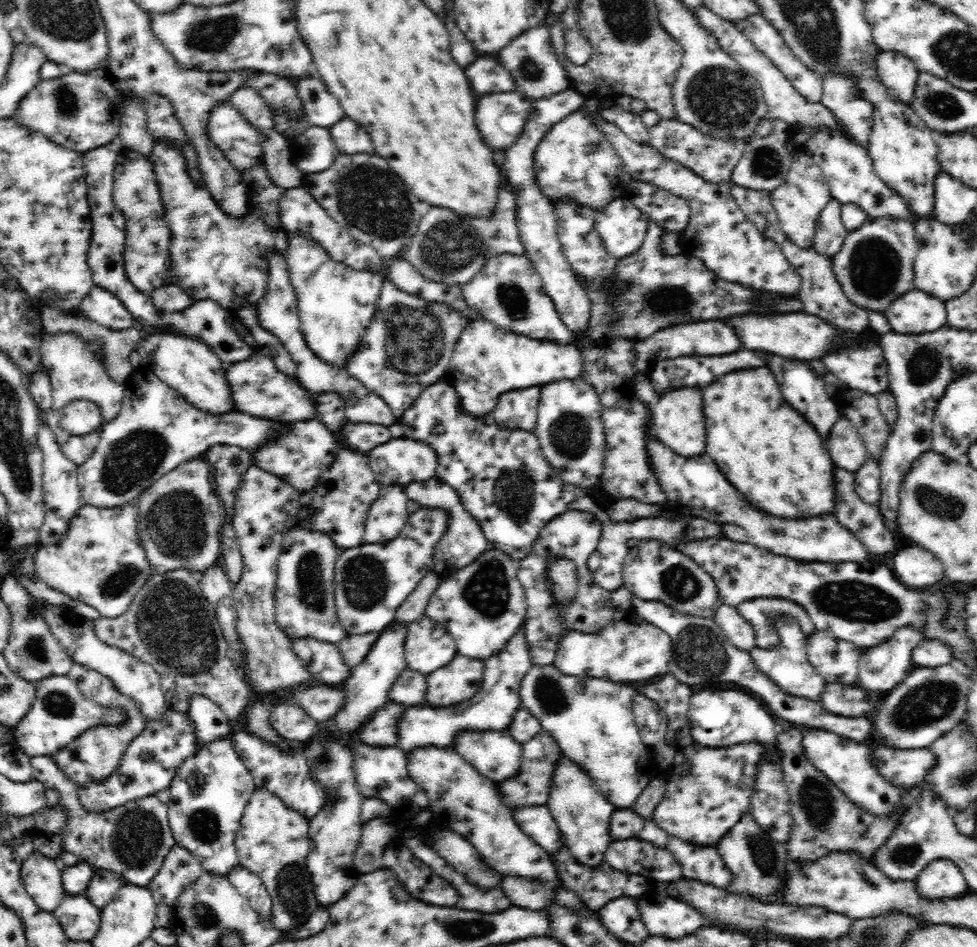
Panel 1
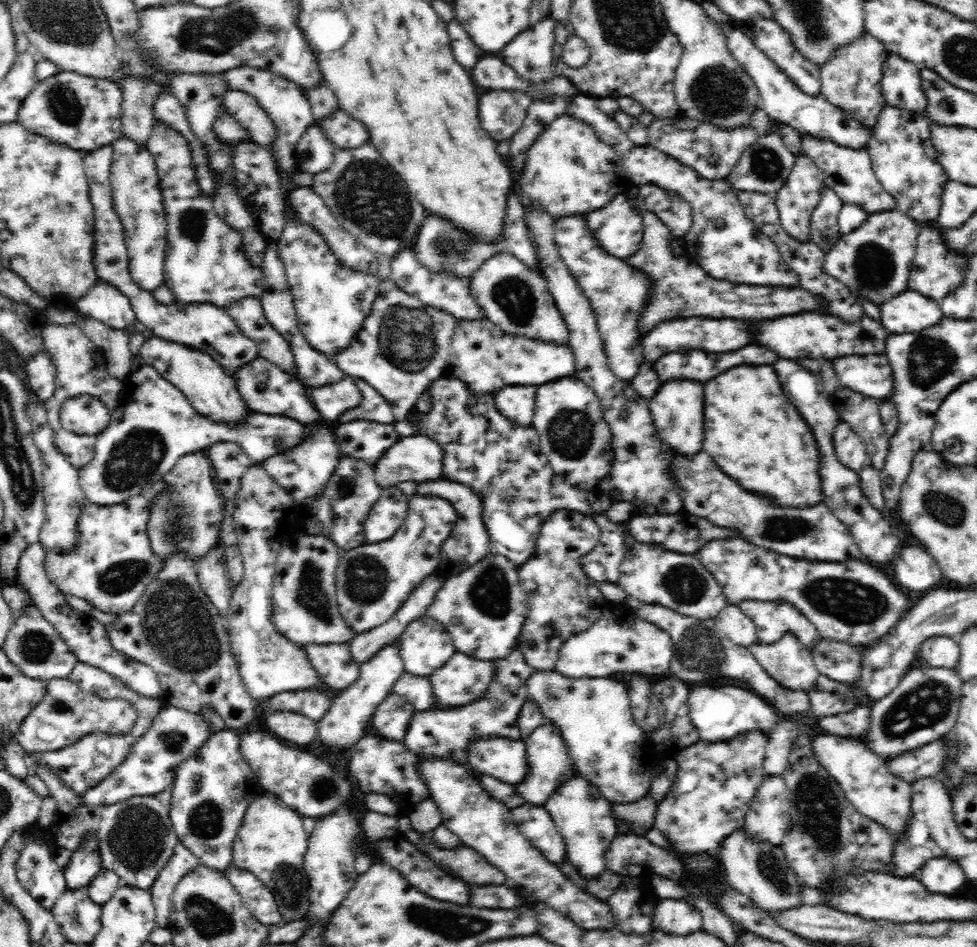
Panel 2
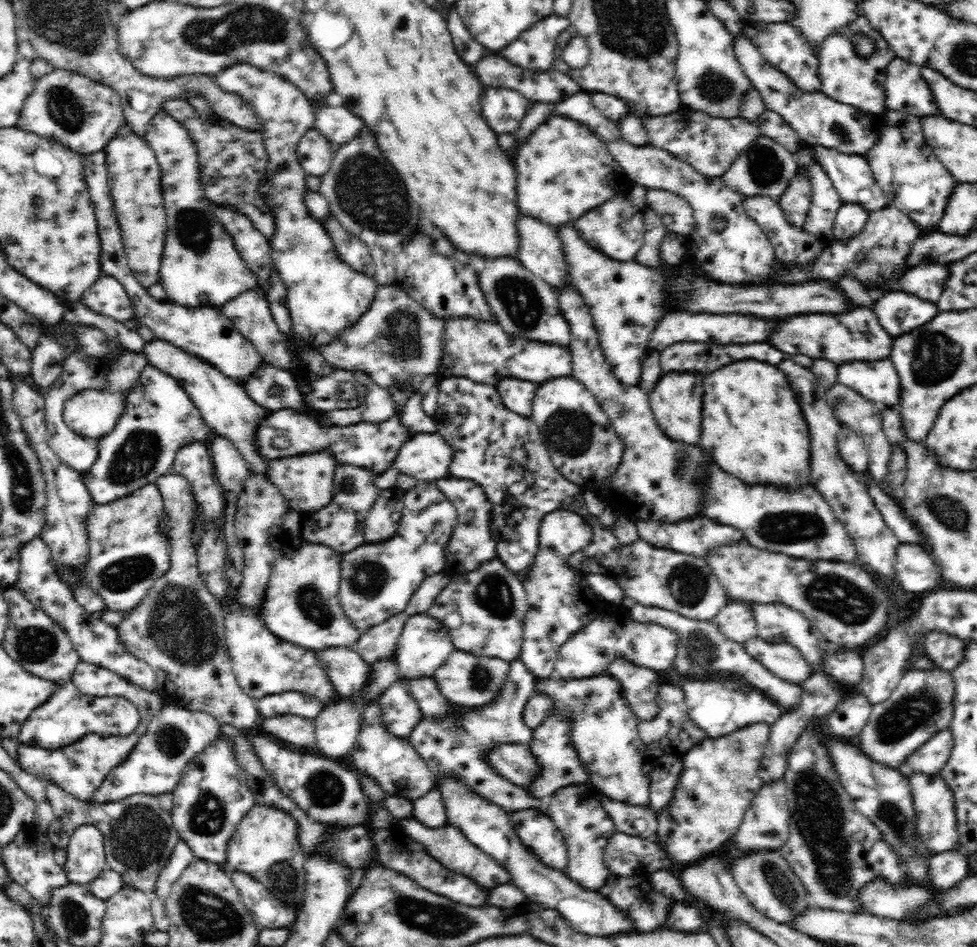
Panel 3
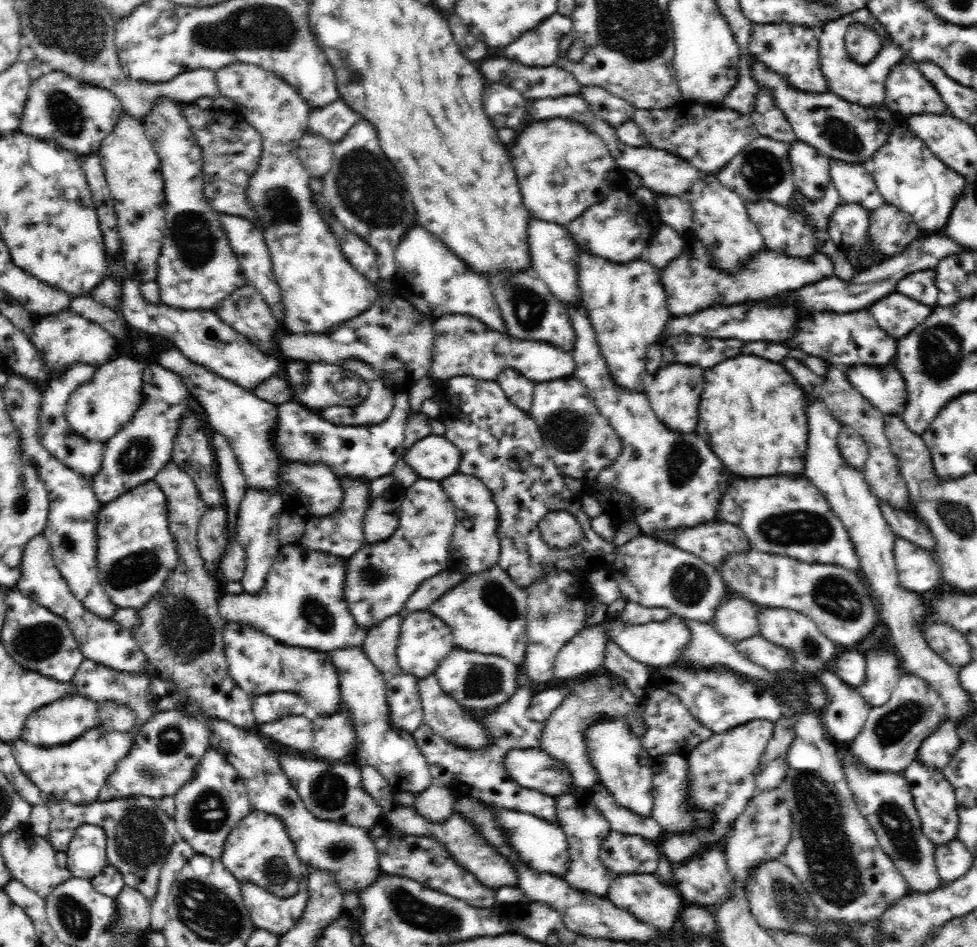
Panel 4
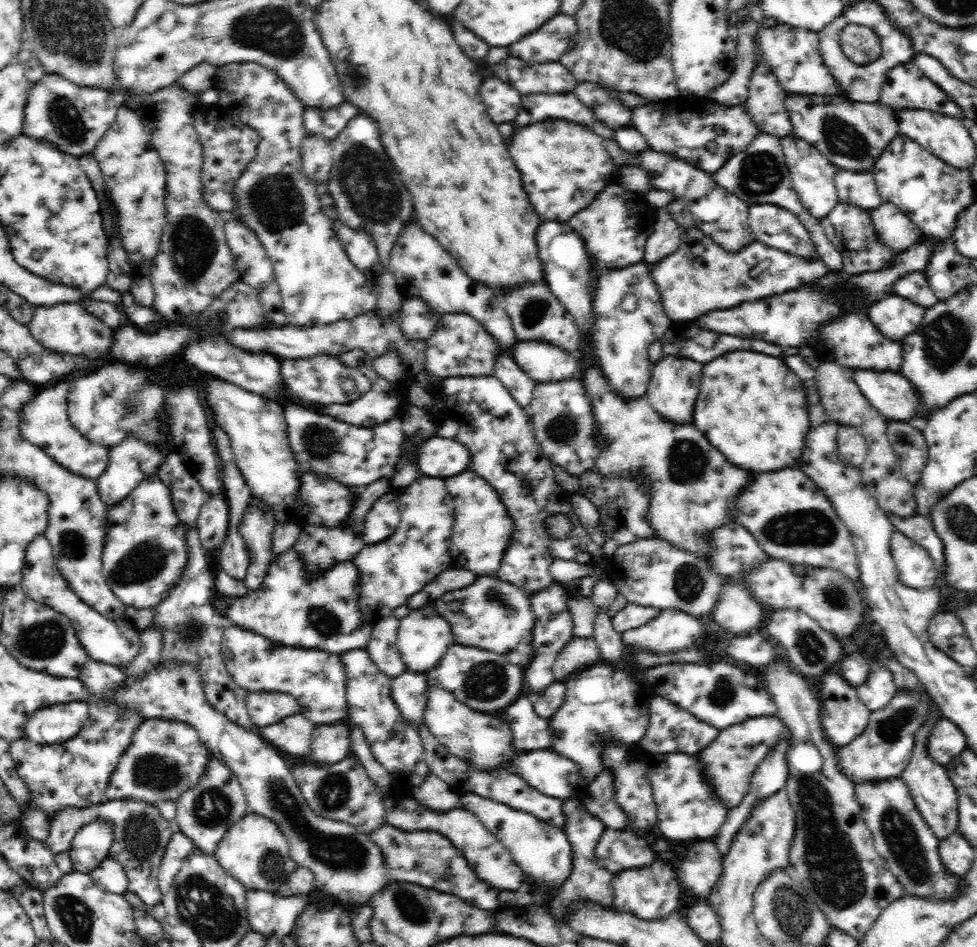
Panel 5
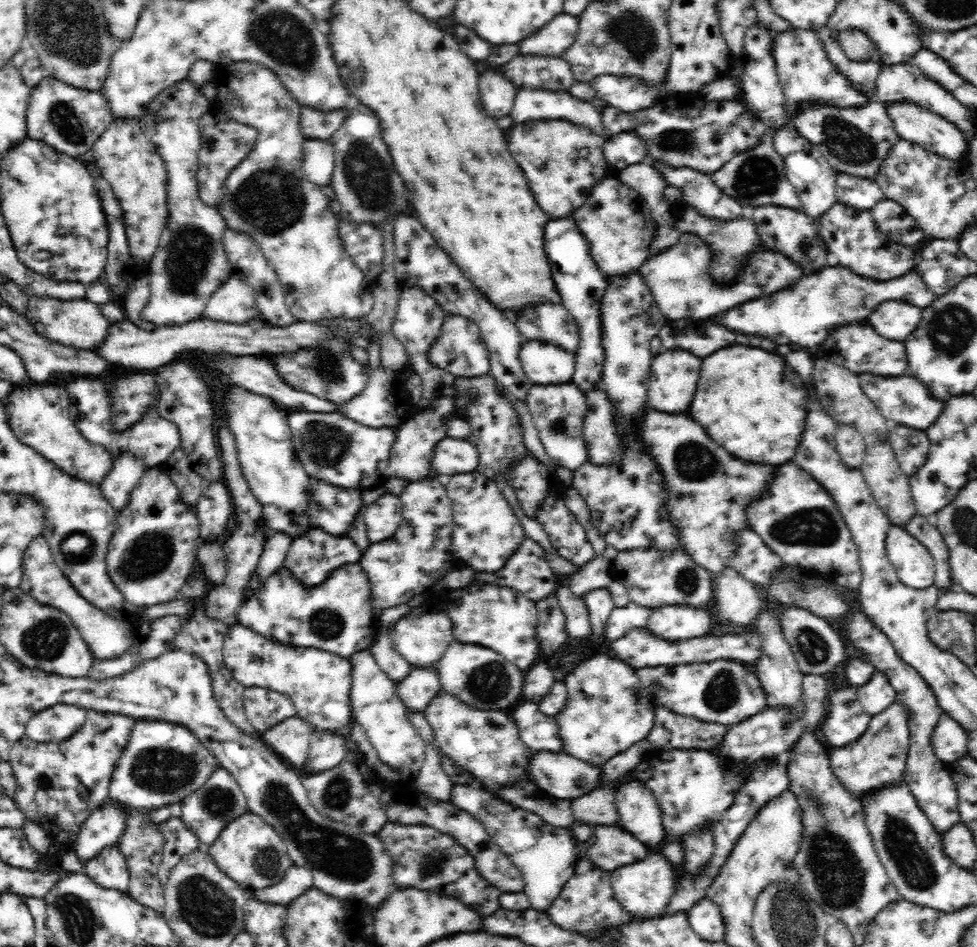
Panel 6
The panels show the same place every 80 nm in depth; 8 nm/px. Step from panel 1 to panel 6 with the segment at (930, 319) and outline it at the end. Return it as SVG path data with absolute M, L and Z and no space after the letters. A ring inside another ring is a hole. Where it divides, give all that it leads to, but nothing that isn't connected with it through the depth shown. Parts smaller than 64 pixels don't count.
M898 300L882 302L866 322L884 338L904 342L922 320L922 309Z

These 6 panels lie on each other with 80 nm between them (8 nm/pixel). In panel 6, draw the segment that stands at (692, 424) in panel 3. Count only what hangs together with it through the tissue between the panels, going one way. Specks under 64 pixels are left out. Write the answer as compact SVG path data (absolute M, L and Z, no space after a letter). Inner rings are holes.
M684 350L661 351L651 362L651 373L647 382L647 404L654 410L668 414L689 412L690 402L696 394L696 382L702 360Z

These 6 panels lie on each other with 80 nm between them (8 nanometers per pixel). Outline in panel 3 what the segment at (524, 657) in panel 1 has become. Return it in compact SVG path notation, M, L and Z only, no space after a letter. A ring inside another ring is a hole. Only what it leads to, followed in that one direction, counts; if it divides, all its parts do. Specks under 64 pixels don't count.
M520 658L509 662L509 674L499 694L489 704L473 707L470 712L460 715L447 715L440 719L423 718L413 726L407 737L410 745L426 761L433 775L438 777L440 772L453 770L474 793L486 800L501 806L506 812L516 812L526 808L539 808L546 812L542 799L531 796L520 786L501 778L484 759L486 750L506 742L529 744L533 730L527 728L523 722L523 713L532 696L536 696L535 683L537 679L530 673Z

